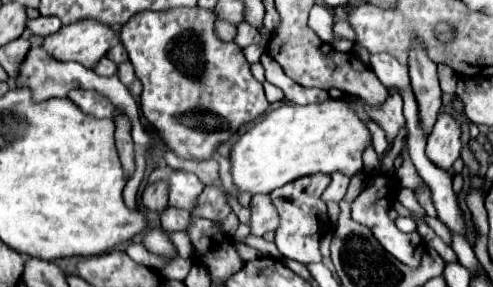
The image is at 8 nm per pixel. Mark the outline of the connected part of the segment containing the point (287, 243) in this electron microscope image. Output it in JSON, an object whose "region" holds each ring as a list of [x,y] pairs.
{"region":[[[312,174],[308,178],[298,178],[296,182],[288,182],[288,186],[276,188],[270,196],[280,212],[280,226],[276,230],[276,246],[284,258],[298,260],[302,264],[320,262],[320,238],[326,224],[326,204],[322,202],[322,192],[330,184],[330,176]]]}

